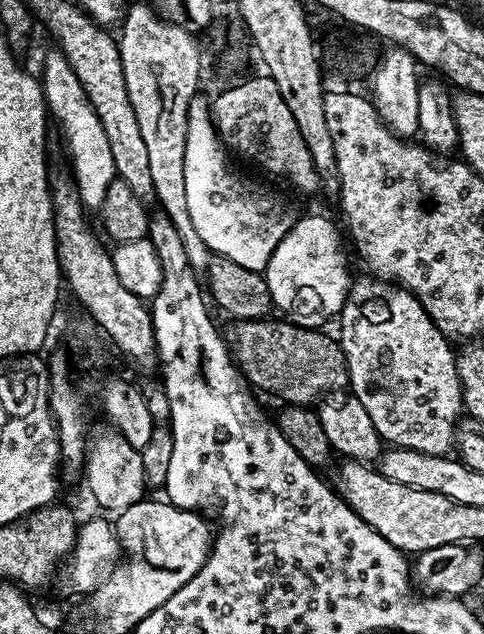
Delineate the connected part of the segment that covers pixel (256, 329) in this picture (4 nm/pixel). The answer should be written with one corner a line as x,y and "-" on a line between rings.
271,317
255,318
245,322
237,321
230,338
230,350
234,361
247,385
257,391
265,390
268,394
277,394
281,403
289,406
311,407
319,403
325,396
340,392
348,386
348,365
339,341
332,338
323,329
296,326
289,320
272,322

